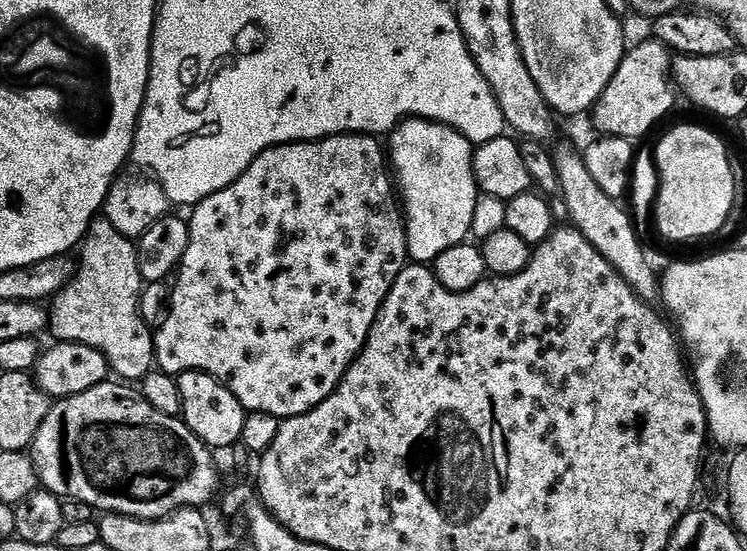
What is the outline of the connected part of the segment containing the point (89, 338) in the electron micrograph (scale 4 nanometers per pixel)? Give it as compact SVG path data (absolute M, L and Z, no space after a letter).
M97 218L88 226L88 235L79 245L80 264L75 269L74 275L60 292L56 293L51 301L50 332L56 335L55 339L69 344L85 344L98 349L110 365L111 371L116 372L121 381L140 382L149 372L153 371L156 359L156 346L154 343L153 329L139 324L136 319L140 316L140 267L136 253L137 245L129 237L123 236L108 220Z

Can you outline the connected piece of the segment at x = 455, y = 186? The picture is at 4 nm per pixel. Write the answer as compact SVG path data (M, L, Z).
M408 118L397 124L390 139L390 164L402 197L408 254L415 263L428 266L435 262L438 254L450 250L450 246L469 239L468 231L476 220L478 197L474 145L447 124L419 118Z

